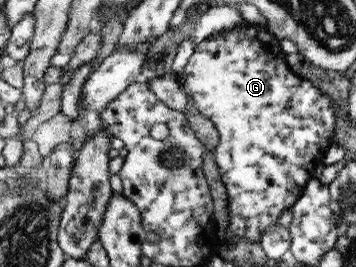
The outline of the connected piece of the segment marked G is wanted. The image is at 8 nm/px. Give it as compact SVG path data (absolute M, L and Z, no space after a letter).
M247 24L241 26L240 29L236 29L236 31L220 31L209 35L206 40L201 41L195 47L195 52L188 59L183 73L177 76L179 82L185 88L188 99L191 99L199 111L208 116L219 129L220 144L216 147L215 159L220 168L221 182L225 184L229 194L229 216L231 216L231 223L223 233L221 247L224 247L225 242L231 244L231 240L237 240L241 236L245 236L249 240L260 241L263 232L276 223L281 213L295 205L295 202L301 197L307 181L311 179L316 167L322 164L327 149L333 144L335 122L337 122L335 121L337 109L333 105L333 99L329 99L329 95L321 92L315 84L306 82L303 77L292 72L285 59L286 55L281 51L280 41L276 39L273 33L269 33L266 26Z

